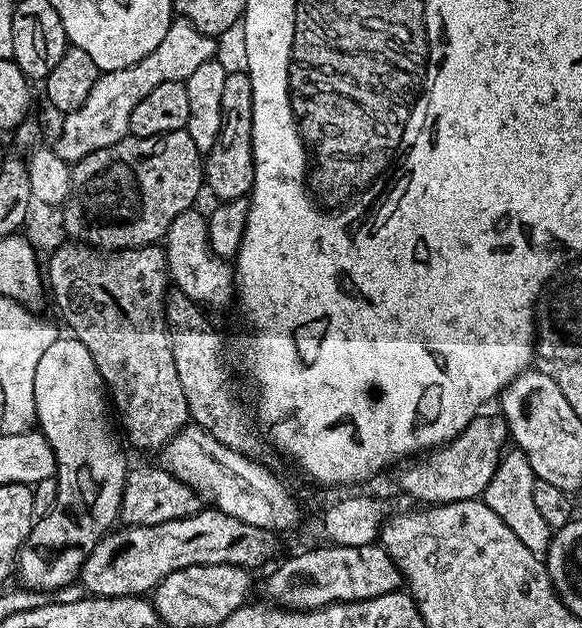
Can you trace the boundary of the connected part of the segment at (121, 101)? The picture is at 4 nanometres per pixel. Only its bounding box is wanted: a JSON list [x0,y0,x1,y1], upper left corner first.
[52,18,215,162]

